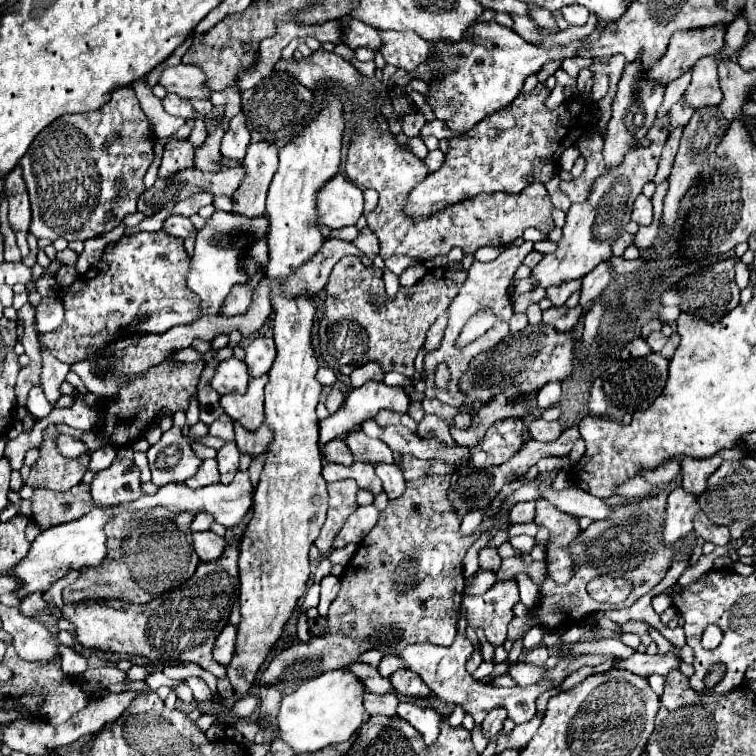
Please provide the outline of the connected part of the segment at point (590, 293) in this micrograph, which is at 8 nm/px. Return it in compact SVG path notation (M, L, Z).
M601 262L595 270L591 270L585 278L583 278L583 288L581 288L581 300L579 304L583 308L587 308L595 298L599 298L603 294L603 290L609 286L611 282L611 266L609 262Z

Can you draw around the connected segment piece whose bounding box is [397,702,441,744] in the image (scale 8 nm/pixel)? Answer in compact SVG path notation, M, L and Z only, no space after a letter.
M401 702L397 706L397 716L407 720L415 730L419 730L427 744L433 744L437 740L441 716L433 708L419 708L415 704Z

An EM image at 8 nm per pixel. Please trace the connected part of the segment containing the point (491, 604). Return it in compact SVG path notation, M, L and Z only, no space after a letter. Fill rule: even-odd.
M515 580L495 582L481 596L463 596L463 608L471 626L485 628L485 638L493 646L501 646L507 636L507 624L513 618L513 606L519 602Z

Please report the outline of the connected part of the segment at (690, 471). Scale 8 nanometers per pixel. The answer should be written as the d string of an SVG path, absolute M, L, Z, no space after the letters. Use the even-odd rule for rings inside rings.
M731 448L727 452L717 452L707 460L681 460L681 474L683 474L683 488L693 494L701 496L707 488L707 478L727 460L741 460L745 456L743 448Z

